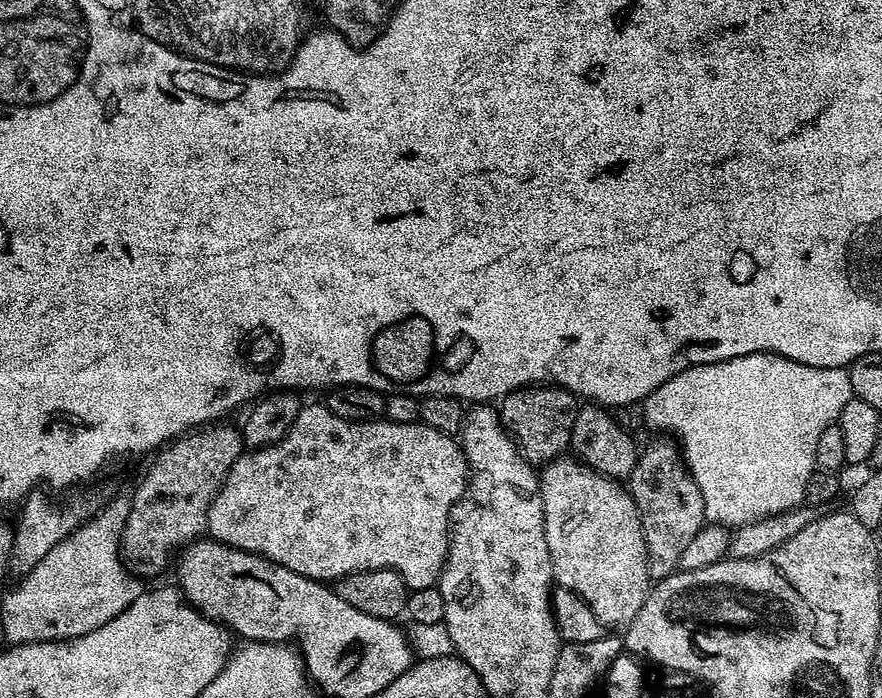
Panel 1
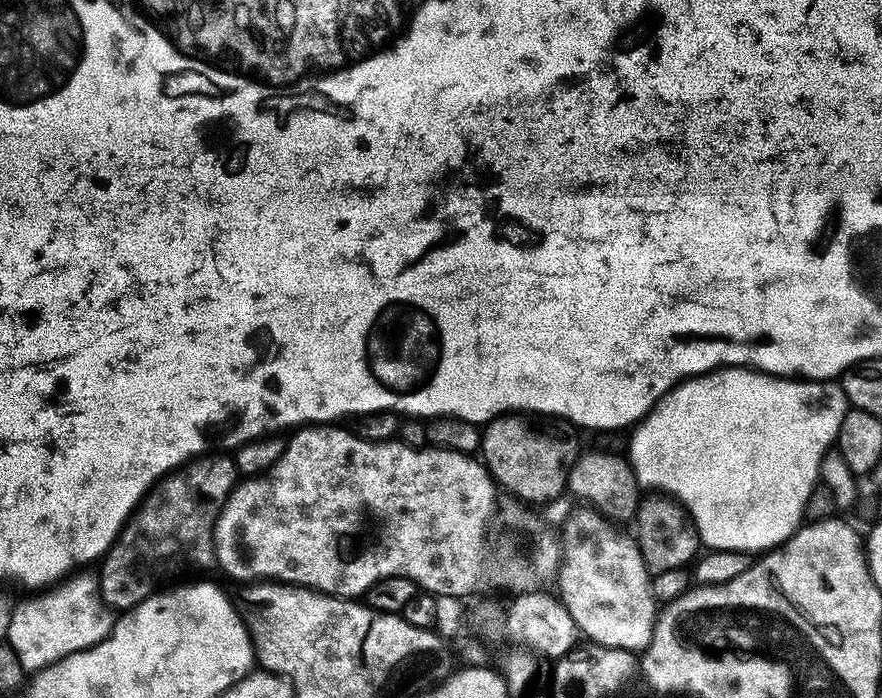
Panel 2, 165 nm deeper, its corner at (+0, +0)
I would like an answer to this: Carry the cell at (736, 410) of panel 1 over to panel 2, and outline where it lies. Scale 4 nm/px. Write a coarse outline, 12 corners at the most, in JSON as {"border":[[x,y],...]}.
{"border":[[721,366],[631,429],[705,549],[801,527],[839,383]]}

